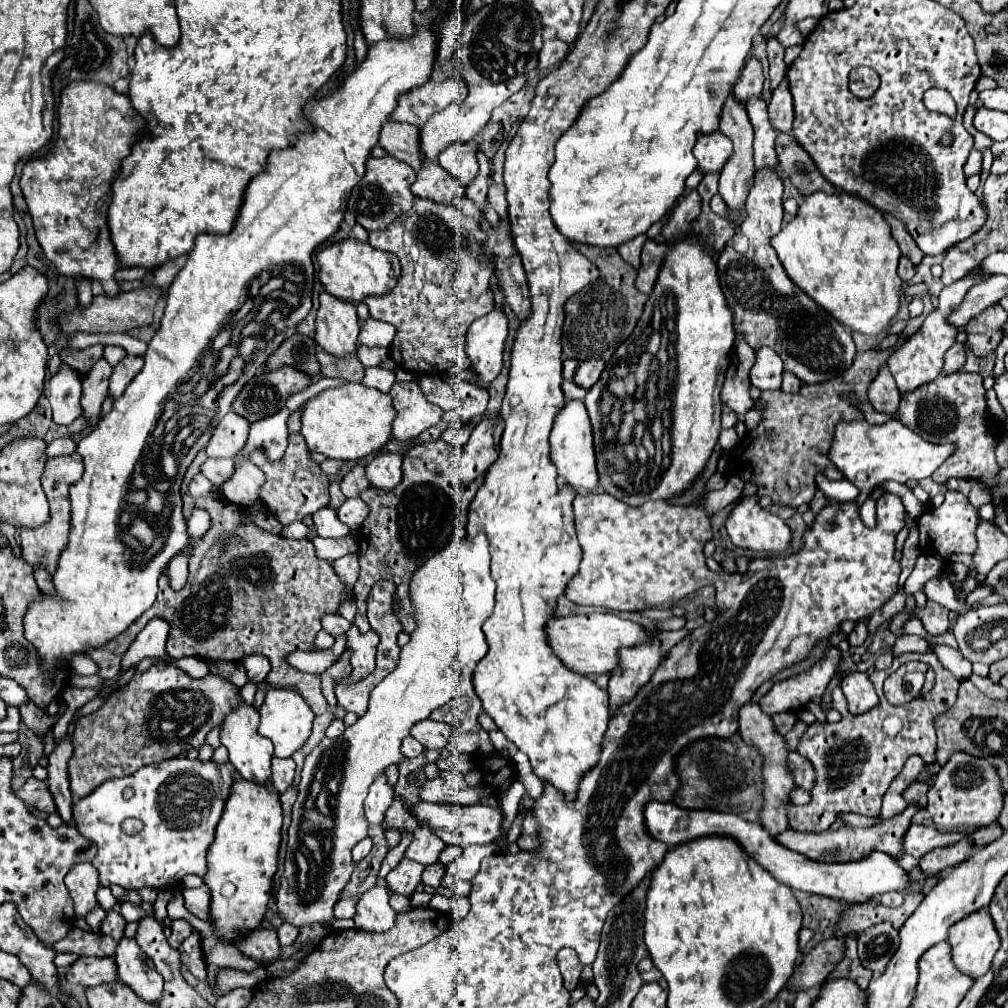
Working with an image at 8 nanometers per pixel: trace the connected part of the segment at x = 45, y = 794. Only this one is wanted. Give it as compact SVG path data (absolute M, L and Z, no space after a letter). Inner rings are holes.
M29 778L19 790L15 790L15 794L27 804L27 806L35 806L41 812L55 812L55 804L53 804L53 796L49 794L49 788L45 782L37 780L37 778Z

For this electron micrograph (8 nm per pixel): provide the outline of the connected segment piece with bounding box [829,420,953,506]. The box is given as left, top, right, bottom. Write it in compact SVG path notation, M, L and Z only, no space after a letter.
M865 420L837 422L829 448L829 460L839 468L843 478L861 488L857 498L859 506L865 502L867 494L885 480L905 484L907 480L929 478L951 454L953 444L931 444L921 440L921 436L917 436L911 428L905 428L899 420L889 420L881 426L871 426Z

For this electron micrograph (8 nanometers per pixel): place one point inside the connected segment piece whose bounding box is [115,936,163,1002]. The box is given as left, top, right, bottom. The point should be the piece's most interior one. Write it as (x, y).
(131, 968)

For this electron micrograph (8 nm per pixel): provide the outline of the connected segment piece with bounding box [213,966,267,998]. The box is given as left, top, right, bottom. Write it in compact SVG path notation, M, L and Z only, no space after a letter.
M259 966L254 971L248 973L240 971L232 967L221 968L215 976L215 988L213 994L219 998L231 990L236 988L253 989L259 982L263 982L267 978L266 968Z

